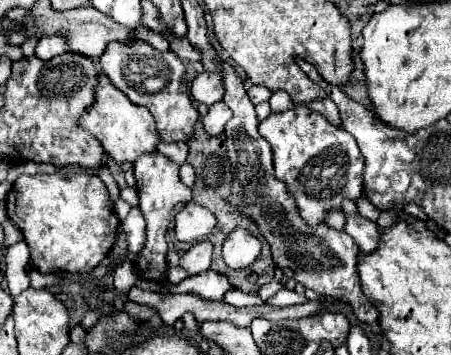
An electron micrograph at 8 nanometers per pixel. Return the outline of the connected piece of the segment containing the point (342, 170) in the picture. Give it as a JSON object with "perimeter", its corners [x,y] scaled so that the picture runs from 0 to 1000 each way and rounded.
{"perimeter":[[[652,299],[634,315],[603,315],[576,344],[576,377],[599,400],[608,428],[608,490],[634,518],[639,546],[656,563],[656,586],[670,620],[687,637],[723,625],[736,592],[758,592],[758,569],[772,558],[794,569],[803,558],[803,434],[789,394],[723,344],[718,327],[692,315],[678,299]]]}

